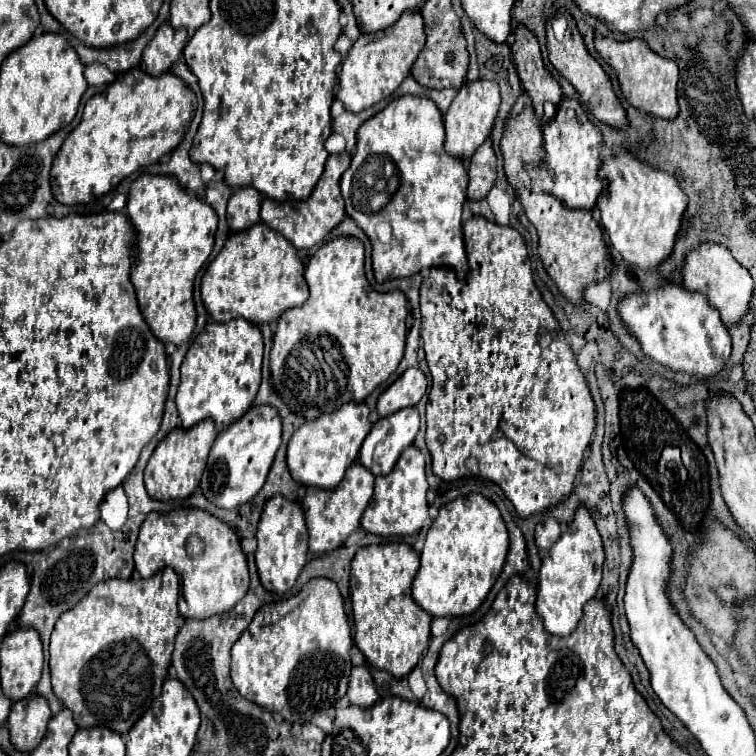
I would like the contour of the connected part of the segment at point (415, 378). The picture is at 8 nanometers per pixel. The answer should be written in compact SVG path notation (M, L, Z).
M419 368L405 370L377 400L379 416L389 416L401 408L415 406L427 390L427 376Z

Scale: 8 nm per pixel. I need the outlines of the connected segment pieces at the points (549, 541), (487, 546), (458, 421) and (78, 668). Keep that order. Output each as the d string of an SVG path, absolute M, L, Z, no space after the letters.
M547 518L535 528L535 544L541 550L549 550L559 540L559 536L561 536L561 528L555 518Z
M483 494L461 496L445 504L427 532L425 546L421 550L421 566L413 582L413 600L431 616L465 616L475 612L489 594L497 576L501 574L507 556L507 546L509 534L499 514L499 508Z
M473 216L463 222L463 236L465 236L465 248L467 248L467 260L471 266L471 274L465 280L457 280L455 270L451 268L433 268L431 276L423 280L421 284L421 314L423 314L423 324L421 324L421 340L423 340L423 350L425 350L425 360L433 378L431 392L427 398L427 448L433 460L433 474L445 482L463 478L469 474L467 460L473 456L479 464L479 474L495 484L499 484L505 492L505 496L513 502L517 514L521 518L527 518L531 514L543 512L549 506L561 502L567 498L573 490L575 482L575 472L583 462L585 448L591 442L593 430L595 430L595 404L589 394L587 380L583 374L577 370L573 362L573 352L569 344L565 342L565 334L559 328L557 320L553 318L549 306L543 302L541 292L537 290L533 282L533 272L531 272L531 262L527 256L527 246L523 236L513 228L513 226L501 226L497 222L491 222L483 216Z
M163 568L151 578L109 578L95 584L87 598L61 614L51 634L49 646L49 668L51 684L55 696L73 712L75 724L79 728L103 726L121 736L149 710L153 700L161 694L161 686L167 678L171 666L171 652L175 636L179 632L177 618L177 598L179 598L179 578L171 568Z

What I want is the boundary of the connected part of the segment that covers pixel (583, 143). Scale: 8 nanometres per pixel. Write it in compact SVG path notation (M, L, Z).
M563 98L557 108L557 116L543 126L543 140L547 150L545 162L541 170L529 168L529 174L535 180L535 188L555 194L555 198L559 198L565 206L593 210L597 206L599 194L607 190L607 180L599 178L603 148L603 136L599 128L587 118L587 112L577 100Z

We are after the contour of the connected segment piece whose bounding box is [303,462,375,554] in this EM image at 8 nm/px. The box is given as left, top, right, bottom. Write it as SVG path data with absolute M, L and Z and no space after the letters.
M355 462L355 466L347 468L343 482L335 490L323 490L317 486L307 488L303 510L309 528L309 550L313 554L327 554L335 548L341 548L343 542L351 536L351 532L359 528L361 516L373 496L373 484L375 484L375 476L365 466Z

